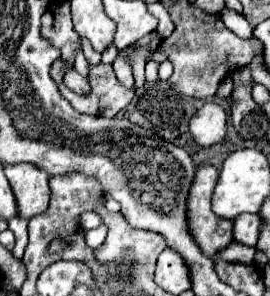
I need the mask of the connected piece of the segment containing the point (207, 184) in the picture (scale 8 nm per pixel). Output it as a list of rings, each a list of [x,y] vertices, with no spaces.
[[[198,166],[190,186],[190,200],[186,204],[190,234],[194,236],[194,242],[198,242],[202,254],[208,258],[216,256],[224,246],[232,242],[232,222],[222,220],[210,208],[216,180],[218,170],[214,166]]]

